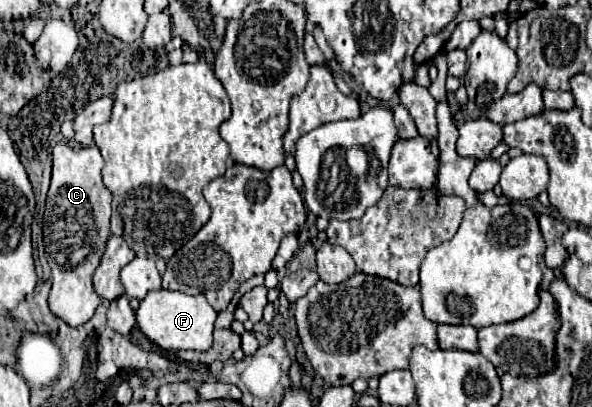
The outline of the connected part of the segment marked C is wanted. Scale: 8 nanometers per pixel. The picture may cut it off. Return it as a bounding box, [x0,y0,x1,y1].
[43,141,111,327]

